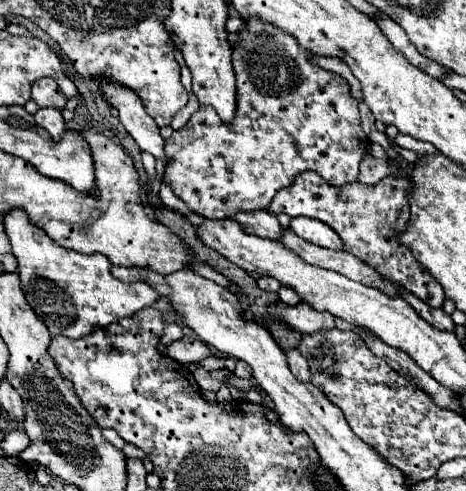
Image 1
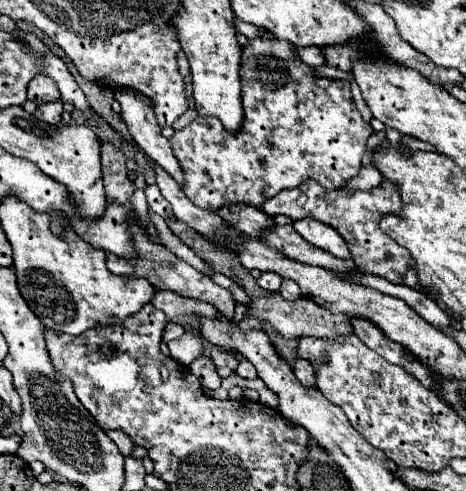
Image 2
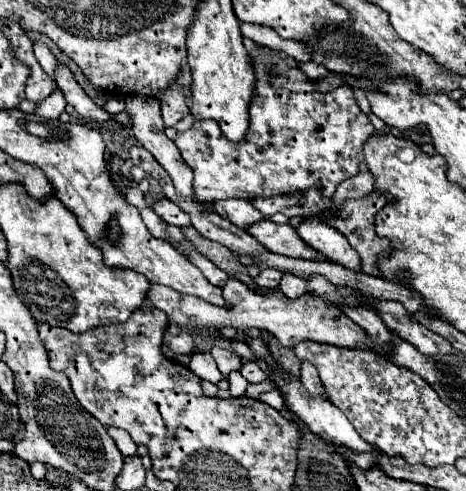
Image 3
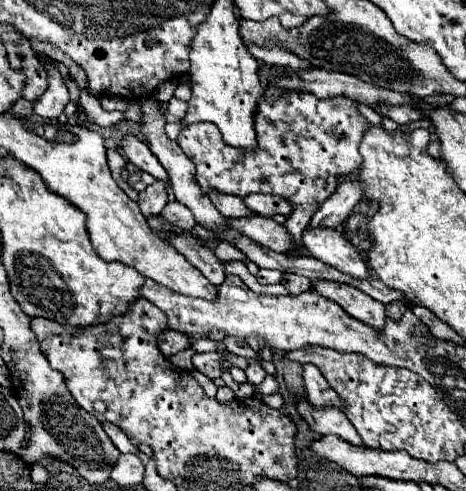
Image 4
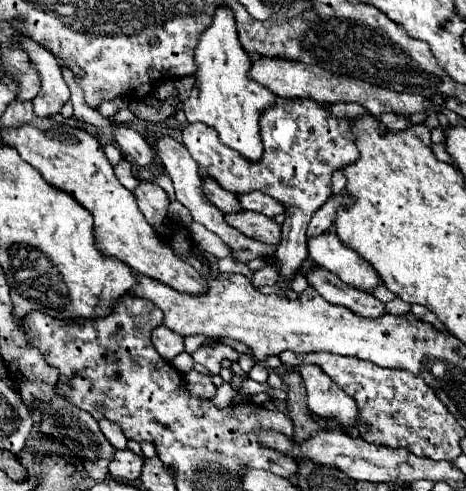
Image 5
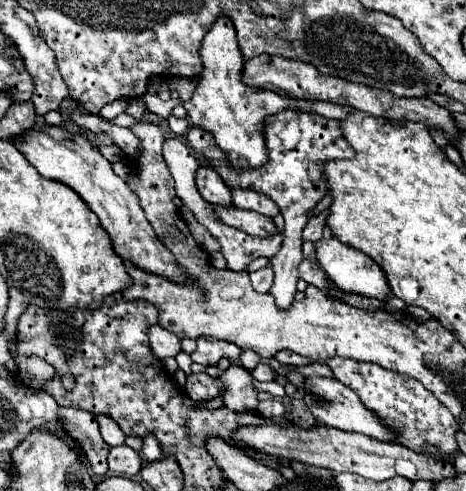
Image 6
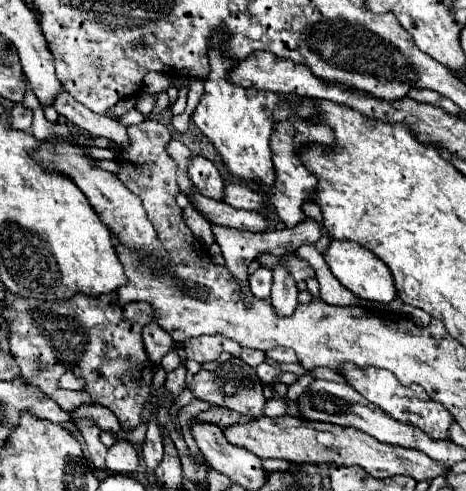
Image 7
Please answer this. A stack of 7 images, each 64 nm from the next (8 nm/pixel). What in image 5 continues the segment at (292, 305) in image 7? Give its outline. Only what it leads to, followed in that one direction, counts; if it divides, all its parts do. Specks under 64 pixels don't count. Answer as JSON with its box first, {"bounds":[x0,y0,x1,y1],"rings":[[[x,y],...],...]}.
{"bounds":[182,98,356,288],"rings":[[[280,98],[260,114],[260,138],[264,154],[258,162],[244,160],[242,154],[224,146],[218,132],[206,124],[184,124],[182,144],[198,162],[200,178],[216,180],[224,190],[234,194],[248,194],[260,190],[280,200],[286,206],[286,220],[282,224],[284,240],[276,248],[282,288],[290,288],[292,276],[298,272],[302,260],[308,258],[306,228],[312,214],[332,194],[332,172],[356,162],[356,136],[352,134],[352,120],[336,118],[326,110],[326,104],[308,98]]]}

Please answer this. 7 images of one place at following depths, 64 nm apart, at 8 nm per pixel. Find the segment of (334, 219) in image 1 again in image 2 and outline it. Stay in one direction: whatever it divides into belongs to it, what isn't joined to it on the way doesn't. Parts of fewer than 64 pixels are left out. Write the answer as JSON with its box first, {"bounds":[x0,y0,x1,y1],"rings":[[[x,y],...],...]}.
{"bounds":[262,180,432,296],"rings":[[[306,180],[296,188],[290,190],[282,190],[278,192],[272,200],[268,200],[262,210],[268,216],[276,216],[276,214],[284,214],[292,220],[298,218],[316,218],[320,222],[330,224],[334,230],[338,230],[338,234],[346,240],[348,250],[352,254],[352,260],[356,262],[356,266],[366,272],[366,274],[376,274],[386,278],[392,284],[404,284],[408,288],[414,288],[418,292],[424,292],[426,296],[432,296],[432,292],[428,288],[424,288],[420,284],[420,280],[416,278],[416,268],[412,264],[412,256],[406,248],[400,248],[388,234],[384,234],[380,230],[380,216],[400,216],[402,210],[402,200],[398,194],[398,186],[392,182],[382,182],[380,186],[372,188],[370,192],[366,190],[350,190],[350,188],[338,188],[338,190],[326,190],[324,186],[320,186],[316,180]]]}

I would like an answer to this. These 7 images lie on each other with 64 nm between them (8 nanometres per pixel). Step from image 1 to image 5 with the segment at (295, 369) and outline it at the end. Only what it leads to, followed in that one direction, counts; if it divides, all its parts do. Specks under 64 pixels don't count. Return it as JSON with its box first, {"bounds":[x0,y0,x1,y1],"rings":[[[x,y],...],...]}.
{"bounds":[298,366,356,428],"rings":[[[316,366],[298,368],[308,390],[308,408],[318,418],[340,420],[346,428],[356,428],[356,402],[336,388],[336,384]]]}

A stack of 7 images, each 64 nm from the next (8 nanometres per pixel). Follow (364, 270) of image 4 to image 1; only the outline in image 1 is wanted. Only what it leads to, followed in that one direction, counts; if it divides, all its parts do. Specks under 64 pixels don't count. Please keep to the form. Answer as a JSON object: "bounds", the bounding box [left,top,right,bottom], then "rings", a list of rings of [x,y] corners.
{"bounds":[290,216,342,250],"rings":[[[304,216],[292,218],[290,230],[294,234],[298,234],[300,238],[304,238],[306,242],[312,242],[316,246],[324,246],[324,248],[332,248],[332,250],[342,250],[342,242],[338,240],[336,232],[332,232],[332,228],[328,228],[326,224],[320,224],[318,220],[304,218]]]}

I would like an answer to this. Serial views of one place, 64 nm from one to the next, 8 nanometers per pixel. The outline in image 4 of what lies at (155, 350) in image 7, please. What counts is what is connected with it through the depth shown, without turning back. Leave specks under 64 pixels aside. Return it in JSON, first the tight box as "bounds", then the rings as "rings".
{"bounds":[160,330,190,356],"rings":[[[164,330],[160,334],[160,350],[164,352],[164,356],[174,356],[186,348],[190,348],[190,336],[188,334],[182,334],[182,332],[176,332],[176,330]]]}

